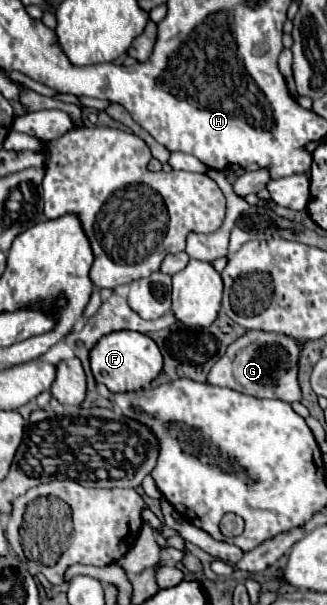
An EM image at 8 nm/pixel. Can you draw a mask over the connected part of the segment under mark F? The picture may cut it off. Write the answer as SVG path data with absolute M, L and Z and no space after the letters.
M116 331L104 335L90 351L90 367L98 385L106 385L112 393L138 391L152 383L152 379L162 371L162 353L158 345L148 339L148 335L136 331Z

